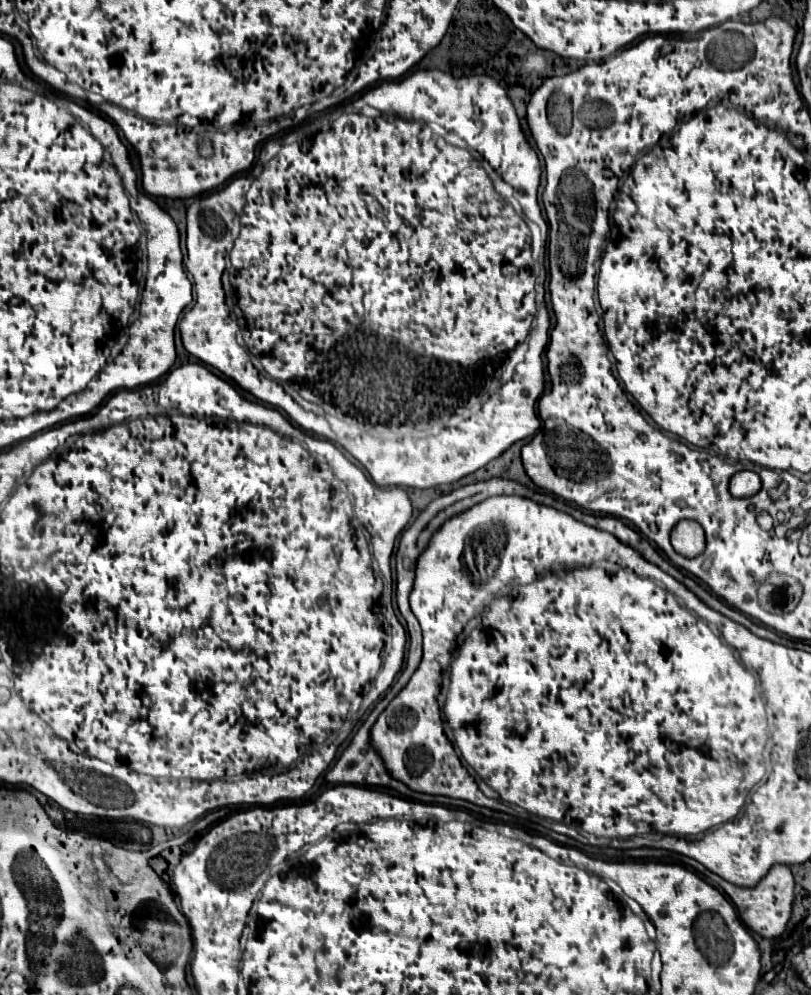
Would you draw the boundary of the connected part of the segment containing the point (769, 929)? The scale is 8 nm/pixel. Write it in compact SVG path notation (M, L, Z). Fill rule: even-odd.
M689 859L689 869L695 871L697 875L701 875L707 883L715 885L721 893L725 893L737 907L737 913L741 917L741 921L749 927L749 931L761 935L763 939L779 939L785 929L787 929L787 923L791 919L791 909L793 909L793 899L795 899L795 893L793 893L793 875L791 875L791 869L789 867L783 867L783 865L775 865L769 875L753 889L743 889L743 887L735 887L731 883L725 883L721 877L709 873L707 869L701 867L701 863L697 861L691 861Z

